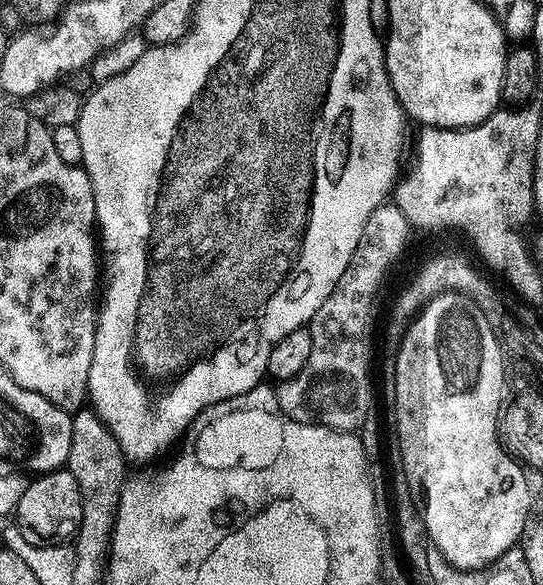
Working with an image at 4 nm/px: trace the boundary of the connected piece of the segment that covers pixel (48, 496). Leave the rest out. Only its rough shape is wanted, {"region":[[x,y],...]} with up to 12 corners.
{"region":[[69,469],[21,488],[16,520],[32,546],[78,533],[80,485]]}

